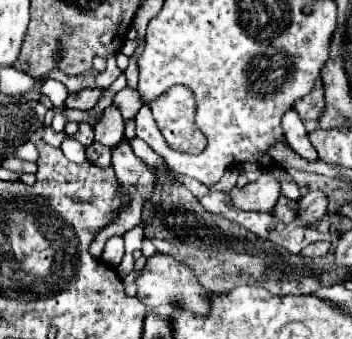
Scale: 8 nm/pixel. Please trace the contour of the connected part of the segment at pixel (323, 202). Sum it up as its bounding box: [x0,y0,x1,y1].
[298,191,328,225]

